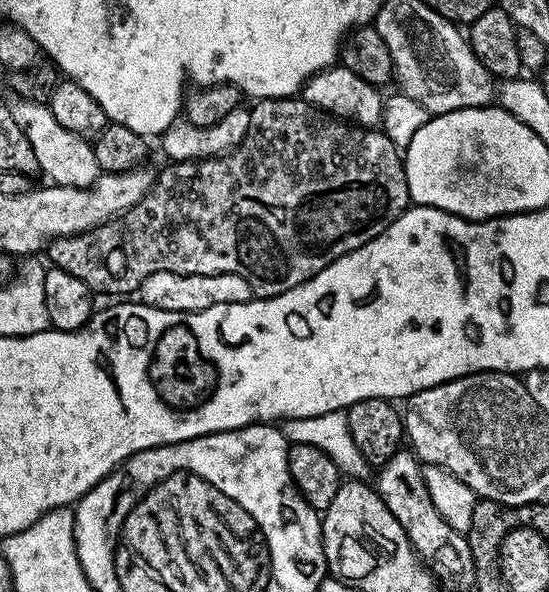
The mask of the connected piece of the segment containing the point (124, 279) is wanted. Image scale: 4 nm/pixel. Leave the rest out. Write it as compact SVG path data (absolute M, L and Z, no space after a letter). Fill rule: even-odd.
M292 96L290 98L273 98L270 100L259 100L256 101L250 107L251 113L251 123L249 124L247 130L245 131L242 141L234 147L230 152L223 154L218 157L204 158L202 161L193 162L176 162L170 168L172 170L167 170L164 172L160 178L152 185L151 189L148 190L145 197L143 197L142 202L138 202L136 206L130 206L126 212L111 218L108 222L103 223L102 226L96 226L94 230L86 230L83 234L73 234L67 238L55 238L50 242L50 245L46 247L45 254L51 257L50 265L52 267L69 272L73 276L77 276L77 280L81 280L85 285L90 286L92 291L99 292L99 290L104 290L107 294L123 294L119 296L127 296L130 292L138 291L140 282L143 281L145 276L149 276L153 272L173 272L174 274L236 274L241 276L249 284L252 295L261 298L272 298L277 296L281 292L285 292L289 288L297 288L301 283L307 282L313 277L317 272L324 270L328 264L333 260L337 260L341 255L349 253L351 250L356 250L361 248L368 242L371 238L376 238L379 233L385 228L389 228L389 224L395 221L400 214L408 207L410 198L408 196L407 181L404 176L403 168L403 155L401 150L396 146L395 139L390 133L382 134L382 129L379 128L352 128L346 121L340 120L336 115L328 114L325 110L317 110L315 107L310 106L306 100L300 100L298 97Z

